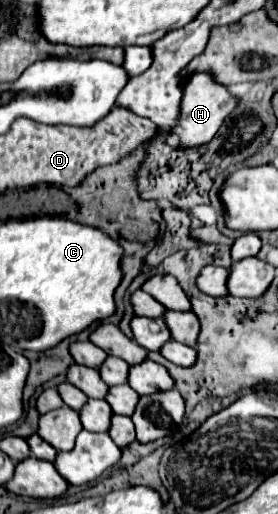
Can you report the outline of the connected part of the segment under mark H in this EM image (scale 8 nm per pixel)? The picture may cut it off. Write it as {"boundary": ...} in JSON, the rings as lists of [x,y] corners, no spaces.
{"boundary":[[[210,74],[190,76],[184,82],[184,96],[180,102],[178,122],[170,130],[170,134],[178,136],[178,148],[186,150],[186,148],[194,148],[194,146],[202,146],[202,144],[210,142],[214,138],[214,134],[218,132],[218,128],[222,126],[224,118],[230,114],[230,110],[234,110],[236,104],[238,104],[238,100],[230,96],[226,86],[218,86],[214,82],[214,78],[210,78]]]}

